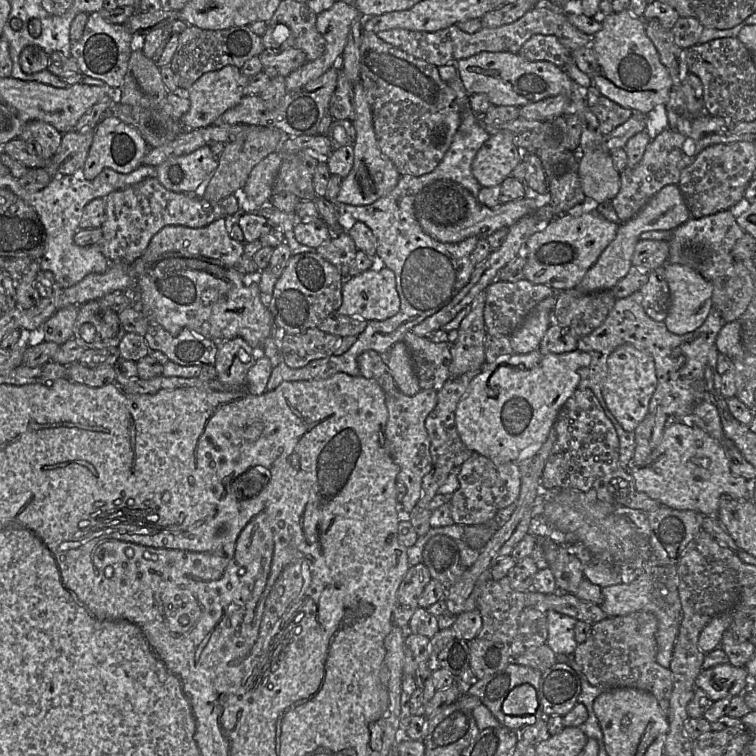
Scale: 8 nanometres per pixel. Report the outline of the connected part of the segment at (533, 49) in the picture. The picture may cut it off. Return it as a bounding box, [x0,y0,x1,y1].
[519,34,570,68]

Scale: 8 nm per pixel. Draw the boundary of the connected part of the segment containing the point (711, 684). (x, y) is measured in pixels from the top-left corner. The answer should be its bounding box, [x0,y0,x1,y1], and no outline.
[695,663,752,701]

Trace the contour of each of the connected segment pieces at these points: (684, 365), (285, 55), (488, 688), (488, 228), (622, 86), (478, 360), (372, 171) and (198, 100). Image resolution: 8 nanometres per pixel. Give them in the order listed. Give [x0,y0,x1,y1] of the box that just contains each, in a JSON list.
[[578,291,726,420],[259,48,308,78],[466,661,543,726],[415,180,552,243],[592,9,673,115],[450,290,486,378],[337,82,400,206],[181,66,249,129]]

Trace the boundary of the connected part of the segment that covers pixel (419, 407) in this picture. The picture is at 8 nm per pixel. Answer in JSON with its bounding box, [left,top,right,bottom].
[385,390,437,516]

